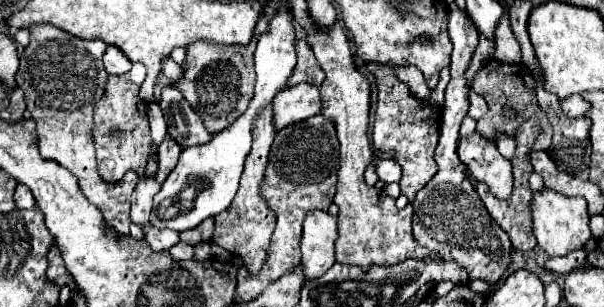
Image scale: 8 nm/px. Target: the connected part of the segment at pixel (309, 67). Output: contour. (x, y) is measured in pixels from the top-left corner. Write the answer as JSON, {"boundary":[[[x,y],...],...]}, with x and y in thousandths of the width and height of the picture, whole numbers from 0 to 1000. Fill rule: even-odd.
{"boundary":[[[505,127],[492,134],[492,212],[488,212],[488,231],[482,244],[482,257],[475,264],[475,283],[488,277],[488,270],[515,270],[515,277],[531,277],[538,257],[535,244],[535,225],[528,218],[512,140]]]}

